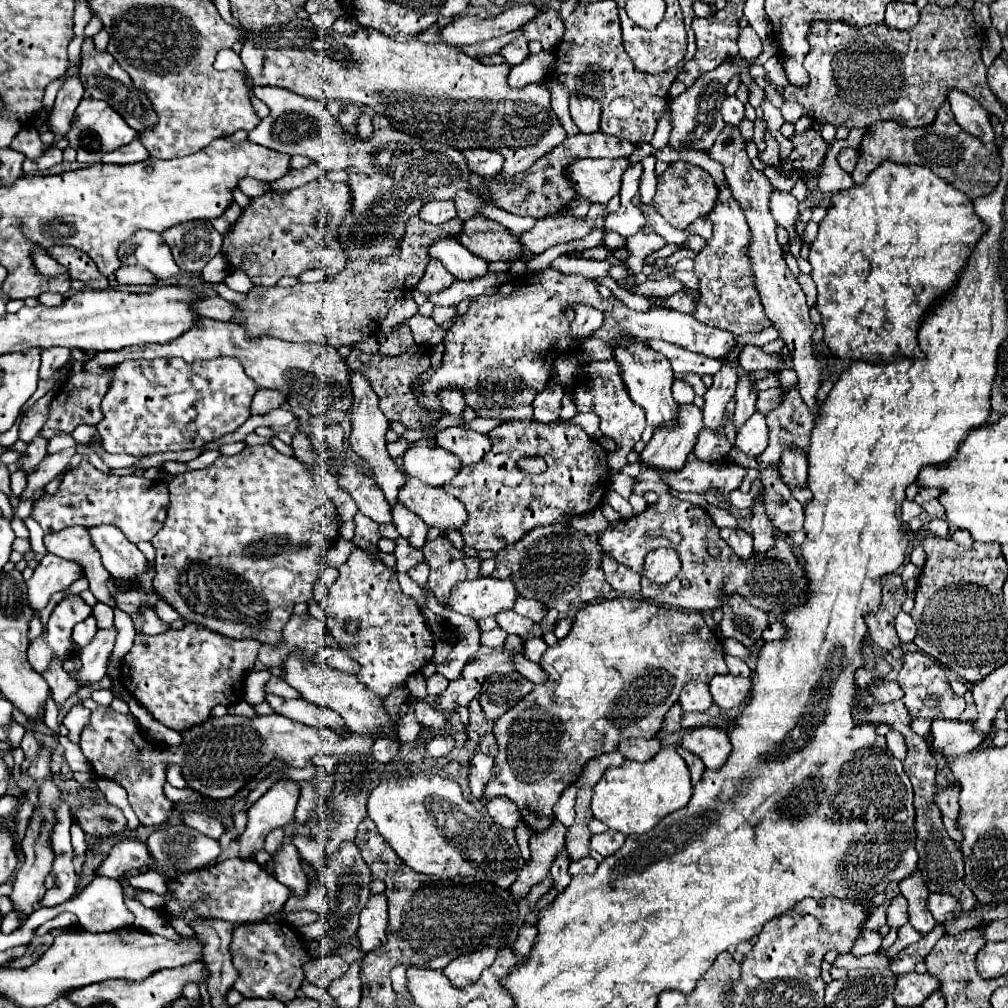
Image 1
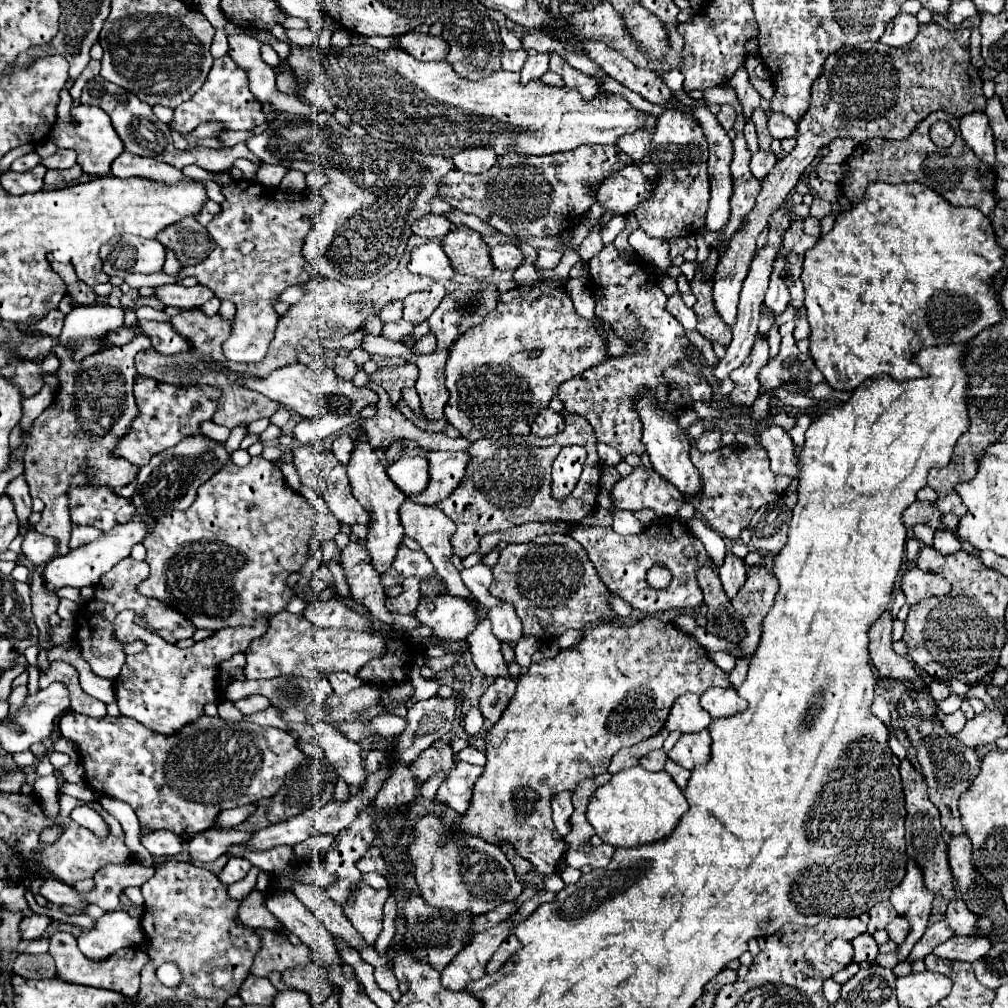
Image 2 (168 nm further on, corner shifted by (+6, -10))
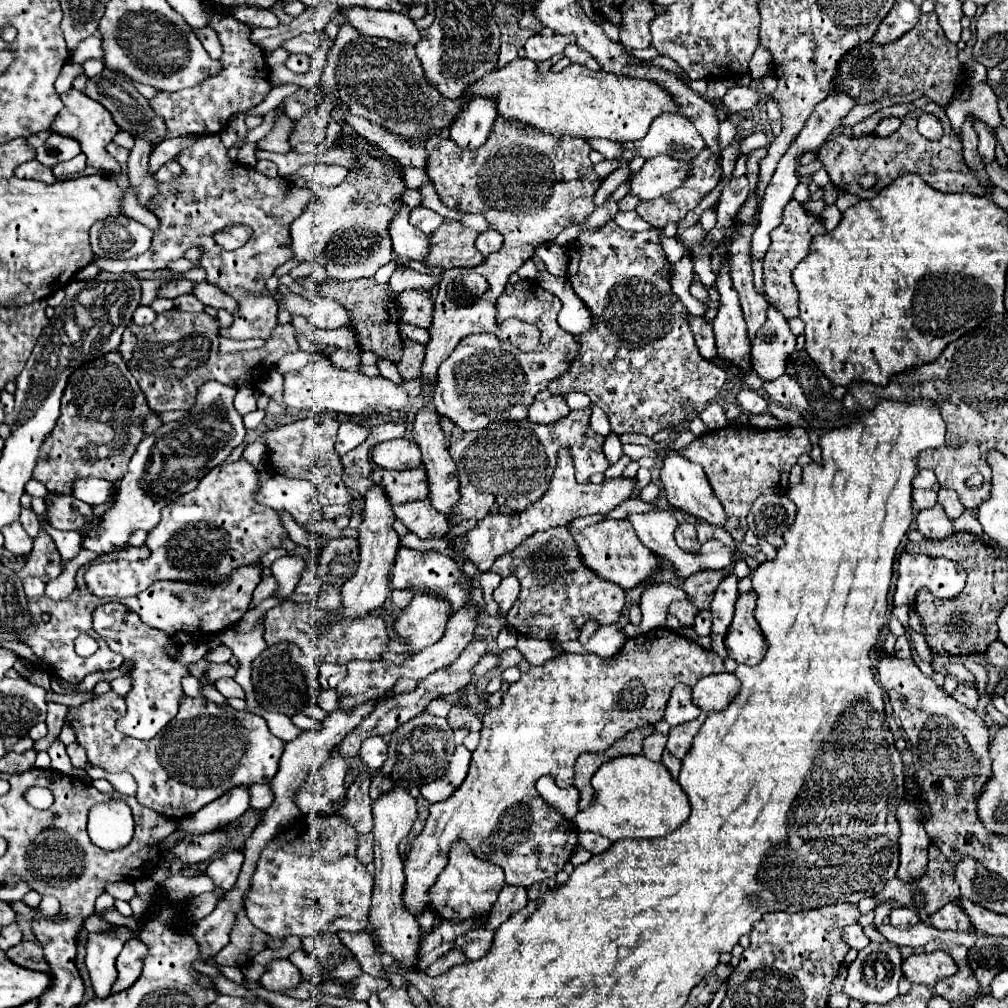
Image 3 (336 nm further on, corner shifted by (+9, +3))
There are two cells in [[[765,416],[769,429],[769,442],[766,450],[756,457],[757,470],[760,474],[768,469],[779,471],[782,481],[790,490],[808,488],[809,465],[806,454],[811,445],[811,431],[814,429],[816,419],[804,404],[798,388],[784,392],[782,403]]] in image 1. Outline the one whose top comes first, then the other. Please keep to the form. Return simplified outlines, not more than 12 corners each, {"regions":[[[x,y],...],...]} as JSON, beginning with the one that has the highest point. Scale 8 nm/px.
{"regions":[[[798,388],[765,414],[766,450],[760,474],[779,471],[785,449],[806,455],[816,420]],[[785,449],[782,481],[790,490],[808,488],[807,456]]]}

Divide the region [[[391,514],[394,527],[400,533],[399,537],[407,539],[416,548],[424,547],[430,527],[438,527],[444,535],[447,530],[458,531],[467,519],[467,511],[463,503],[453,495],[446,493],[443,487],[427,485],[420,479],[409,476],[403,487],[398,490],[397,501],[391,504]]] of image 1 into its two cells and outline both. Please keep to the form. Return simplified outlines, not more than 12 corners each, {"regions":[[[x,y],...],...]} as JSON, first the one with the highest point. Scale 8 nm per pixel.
{"regions":[[[407,477],[397,500],[429,527],[459,530],[463,503]],[[398,500],[391,504],[399,537],[423,548],[429,525]]]}

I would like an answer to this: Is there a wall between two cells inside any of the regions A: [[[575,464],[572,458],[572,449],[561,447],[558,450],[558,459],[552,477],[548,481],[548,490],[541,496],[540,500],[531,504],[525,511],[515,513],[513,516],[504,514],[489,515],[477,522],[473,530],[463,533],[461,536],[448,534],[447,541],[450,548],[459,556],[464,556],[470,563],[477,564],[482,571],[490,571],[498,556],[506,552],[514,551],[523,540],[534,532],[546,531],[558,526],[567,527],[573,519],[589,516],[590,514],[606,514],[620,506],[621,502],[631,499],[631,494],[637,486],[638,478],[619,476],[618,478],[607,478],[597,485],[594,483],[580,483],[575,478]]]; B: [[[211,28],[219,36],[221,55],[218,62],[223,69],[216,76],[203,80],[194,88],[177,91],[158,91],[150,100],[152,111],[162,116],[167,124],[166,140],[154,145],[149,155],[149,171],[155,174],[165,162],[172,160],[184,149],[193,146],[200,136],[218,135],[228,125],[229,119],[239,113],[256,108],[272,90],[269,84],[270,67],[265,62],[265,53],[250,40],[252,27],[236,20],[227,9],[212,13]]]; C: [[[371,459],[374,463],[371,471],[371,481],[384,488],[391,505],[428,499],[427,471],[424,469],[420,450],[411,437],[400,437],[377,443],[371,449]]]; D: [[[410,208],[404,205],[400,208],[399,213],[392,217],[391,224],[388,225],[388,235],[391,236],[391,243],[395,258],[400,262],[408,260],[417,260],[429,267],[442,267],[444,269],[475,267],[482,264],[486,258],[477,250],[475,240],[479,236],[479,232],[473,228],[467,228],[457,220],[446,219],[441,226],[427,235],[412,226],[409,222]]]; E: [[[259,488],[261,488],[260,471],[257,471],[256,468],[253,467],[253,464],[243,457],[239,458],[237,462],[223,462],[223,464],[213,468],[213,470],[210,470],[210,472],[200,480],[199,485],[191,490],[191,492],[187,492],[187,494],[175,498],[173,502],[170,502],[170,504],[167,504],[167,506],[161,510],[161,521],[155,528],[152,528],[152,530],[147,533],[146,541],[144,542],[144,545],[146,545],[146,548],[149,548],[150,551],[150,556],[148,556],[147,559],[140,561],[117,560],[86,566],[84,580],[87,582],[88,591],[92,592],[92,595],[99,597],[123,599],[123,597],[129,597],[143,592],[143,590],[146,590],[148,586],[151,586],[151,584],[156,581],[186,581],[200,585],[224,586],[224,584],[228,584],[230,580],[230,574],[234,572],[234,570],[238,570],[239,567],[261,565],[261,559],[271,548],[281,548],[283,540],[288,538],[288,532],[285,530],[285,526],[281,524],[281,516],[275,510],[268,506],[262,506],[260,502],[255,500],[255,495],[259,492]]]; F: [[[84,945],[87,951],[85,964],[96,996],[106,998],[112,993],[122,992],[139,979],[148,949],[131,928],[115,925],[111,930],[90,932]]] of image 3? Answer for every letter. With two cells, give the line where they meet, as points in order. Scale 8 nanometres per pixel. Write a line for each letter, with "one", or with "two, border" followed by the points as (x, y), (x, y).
A: one
B: two, border (198, 137), (191, 133), (185, 136), (177, 135), (166, 139)
C: two, border (421, 462), (418, 466), (407, 470), (387, 469), (374, 464)
D: two, border (430, 235), (430, 247), (424, 263)
E: one
F: two, border (135, 937), (129, 939), (116, 956), (114, 963), (116, 977), (110, 988), (112, 992)

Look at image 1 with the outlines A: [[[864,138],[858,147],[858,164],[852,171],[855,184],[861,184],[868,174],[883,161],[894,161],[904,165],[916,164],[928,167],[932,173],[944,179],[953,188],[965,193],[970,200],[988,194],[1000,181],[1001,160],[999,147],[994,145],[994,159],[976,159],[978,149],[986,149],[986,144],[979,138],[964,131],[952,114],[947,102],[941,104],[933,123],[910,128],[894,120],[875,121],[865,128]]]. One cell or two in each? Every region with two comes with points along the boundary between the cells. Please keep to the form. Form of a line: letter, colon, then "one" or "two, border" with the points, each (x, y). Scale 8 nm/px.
A: one

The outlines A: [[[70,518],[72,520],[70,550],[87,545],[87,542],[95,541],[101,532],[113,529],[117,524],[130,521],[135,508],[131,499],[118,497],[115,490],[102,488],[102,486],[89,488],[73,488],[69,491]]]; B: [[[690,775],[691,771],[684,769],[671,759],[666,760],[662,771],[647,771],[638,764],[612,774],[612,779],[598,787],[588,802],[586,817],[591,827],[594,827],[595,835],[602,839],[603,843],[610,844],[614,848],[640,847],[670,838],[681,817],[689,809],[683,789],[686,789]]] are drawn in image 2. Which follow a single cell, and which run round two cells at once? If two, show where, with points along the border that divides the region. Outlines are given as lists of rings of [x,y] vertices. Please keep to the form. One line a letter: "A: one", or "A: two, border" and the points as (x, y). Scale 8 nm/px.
A: two, border (73, 524), (89, 524), (100, 532)
B: two, border (662, 770), (672, 780), (682, 790)

